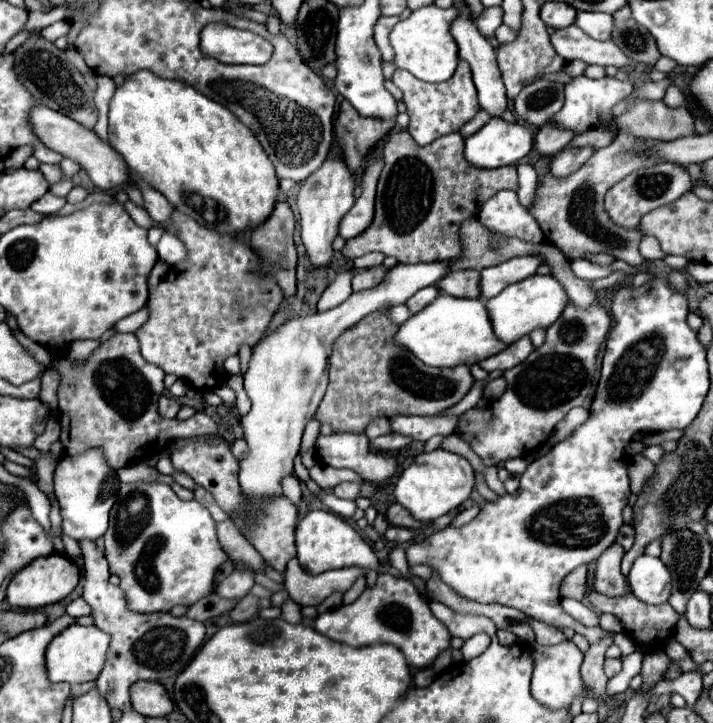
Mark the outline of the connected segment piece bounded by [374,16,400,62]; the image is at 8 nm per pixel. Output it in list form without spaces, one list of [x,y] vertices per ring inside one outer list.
[[[380,16],[376,26],[374,26],[374,42],[382,54],[382,60],[394,60],[394,50],[390,46],[390,40],[388,40],[388,34],[392,32],[394,24],[398,22],[400,18],[398,16]]]

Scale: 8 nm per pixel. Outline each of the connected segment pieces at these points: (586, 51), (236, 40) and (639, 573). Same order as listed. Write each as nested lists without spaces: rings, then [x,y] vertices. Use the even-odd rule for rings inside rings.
[[[576,24],[570,28],[556,30],[552,34],[552,46],[554,50],[566,60],[582,60],[586,64],[600,64],[600,66],[616,66],[622,68],[624,64],[630,64],[632,60],[620,52],[620,48],[612,42],[600,42],[594,38],[588,38]]]
[[[208,24],[200,34],[200,48],[228,64],[264,64],[274,52],[272,44],[262,36],[226,24]]]
[[[648,554],[636,558],[628,574],[628,582],[632,594],[646,604],[664,604],[672,592],[672,576],[668,566],[660,558],[652,558]]]

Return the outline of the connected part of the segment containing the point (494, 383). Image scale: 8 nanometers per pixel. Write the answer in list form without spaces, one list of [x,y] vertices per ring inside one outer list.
[[[500,376],[500,378],[494,378],[494,380],[488,380],[484,384],[484,398],[486,400],[496,400],[500,398],[500,394],[506,390],[506,380]]]

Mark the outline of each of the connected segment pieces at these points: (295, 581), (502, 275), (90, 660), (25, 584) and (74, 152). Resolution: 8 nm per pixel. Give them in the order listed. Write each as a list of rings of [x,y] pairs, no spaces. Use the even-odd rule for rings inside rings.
[[[292,558],[286,566],[286,578],[284,584],[288,588],[290,598],[300,606],[318,606],[322,600],[326,600],[334,592],[346,592],[350,586],[364,576],[366,570],[360,566],[342,568],[342,570],[328,570],[324,574],[312,576],[298,564],[296,558]]]
[[[514,256],[498,266],[482,270],[482,300],[488,300],[500,294],[506,286],[520,282],[532,274],[536,274],[538,266],[542,264],[540,256]]]
[[[80,624],[68,626],[64,632],[54,636],[46,648],[44,656],[46,656],[48,680],[66,682],[66,684],[82,684],[96,680],[106,662],[108,644],[110,644],[110,636],[96,626],[80,626]]]
[[[48,554],[42,558],[32,560],[28,566],[24,566],[20,572],[14,574],[12,582],[8,584],[6,590],[6,600],[20,610],[30,610],[30,608],[40,608],[46,604],[60,602],[66,598],[78,584],[80,580],[80,568],[64,554]]]
[[[36,104],[32,110],[30,110],[30,126],[34,130],[34,134],[52,150],[64,154],[66,158],[72,158],[76,160],[90,176],[90,180],[102,188],[102,190],[112,190],[114,186],[120,186],[120,184],[126,184],[128,178],[130,178],[130,170],[128,166],[124,164],[124,160],[120,158],[120,154],[104,140],[100,140],[96,136],[94,130],[88,130],[84,128],[82,124],[78,124],[76,120],[52,110],[52,108],[46,108],[42,104]]]

